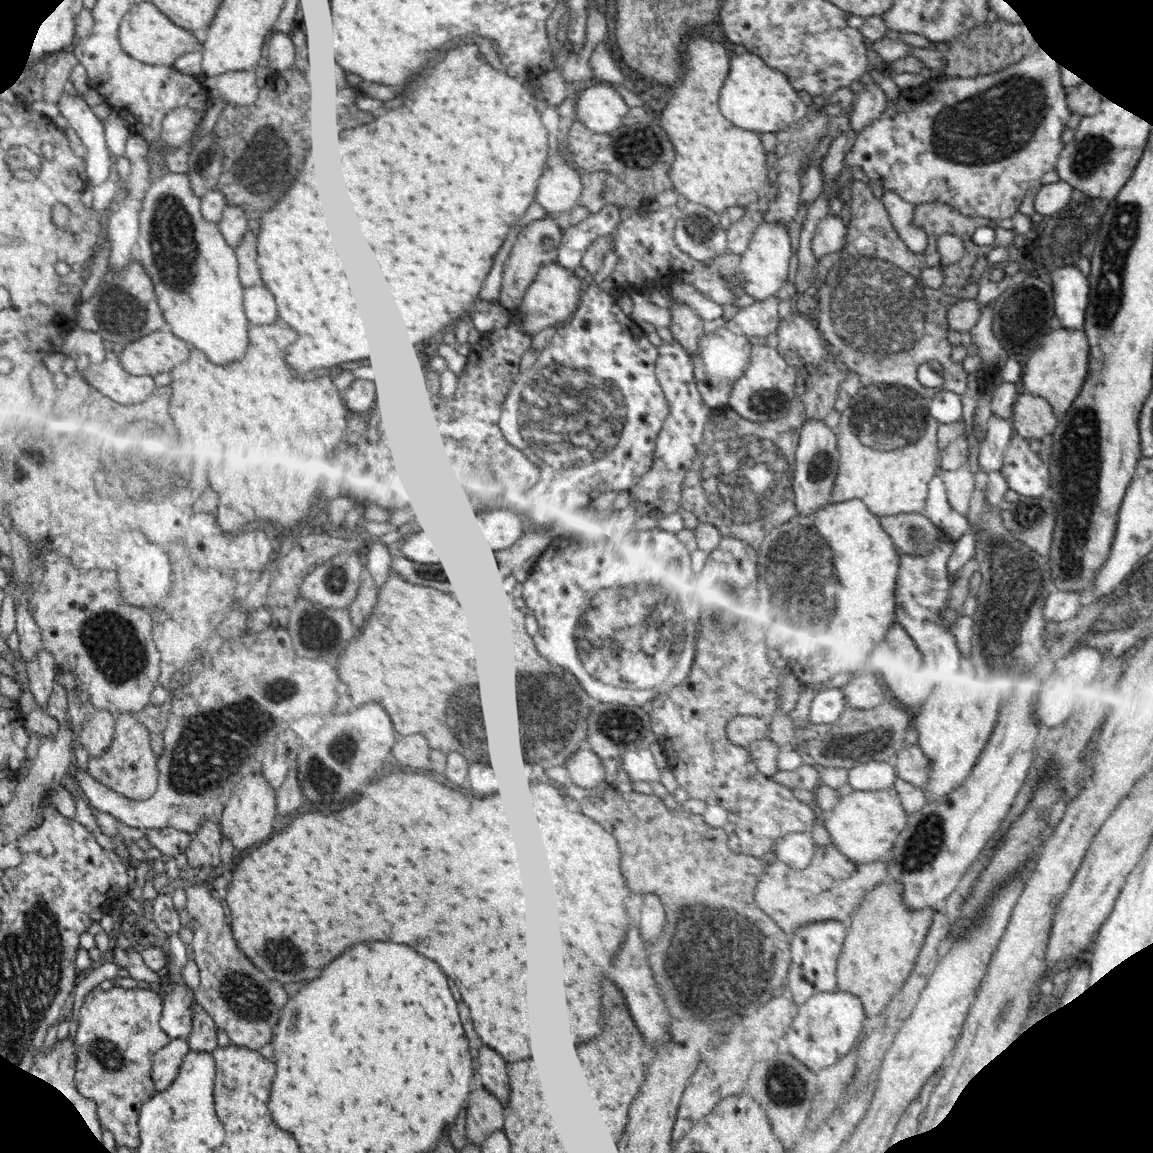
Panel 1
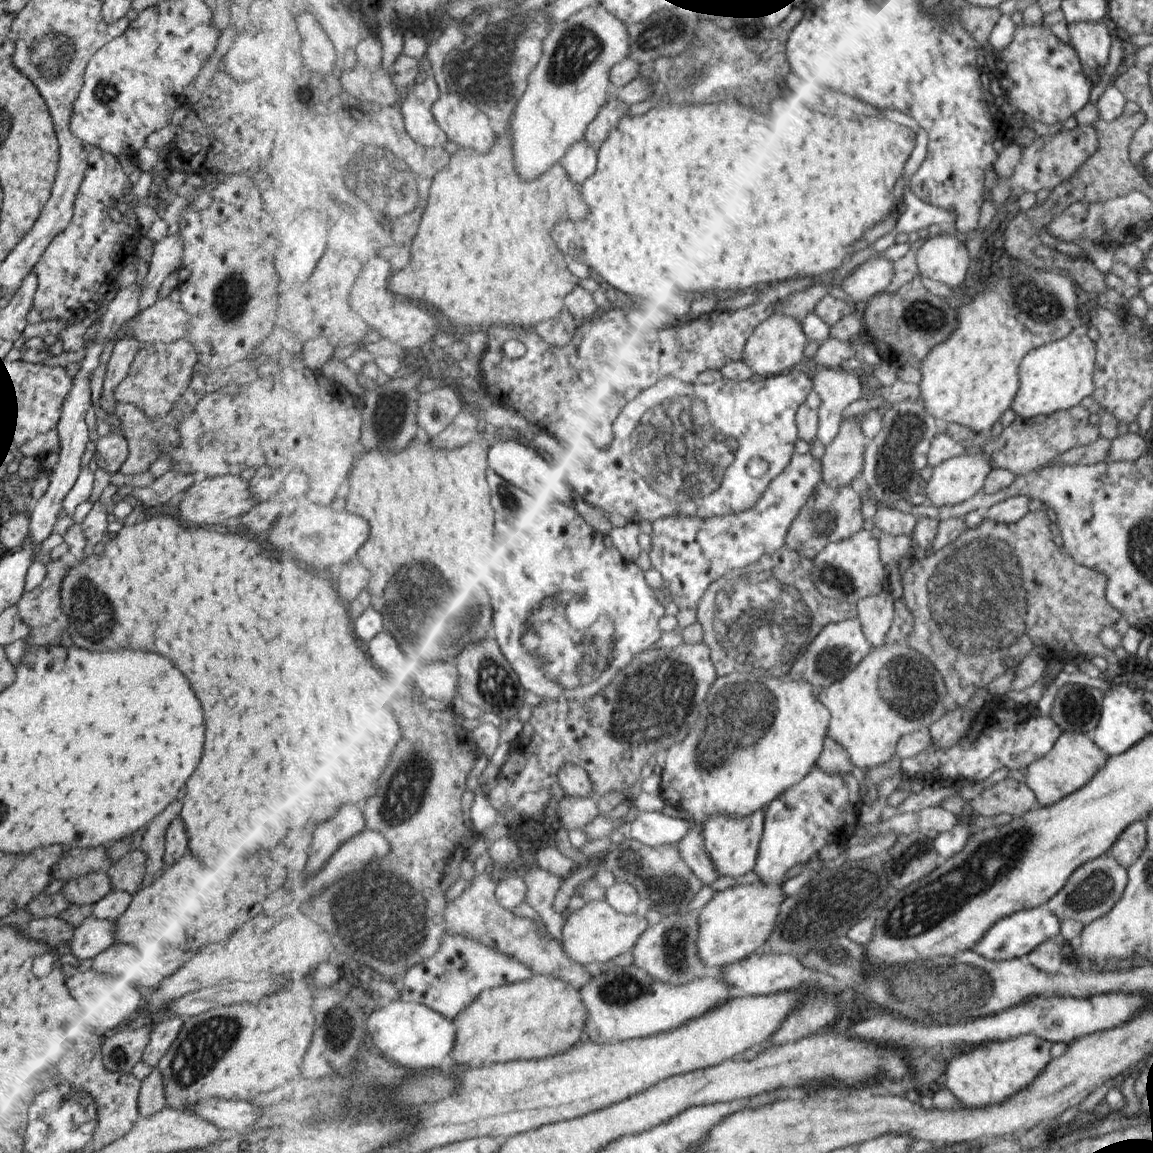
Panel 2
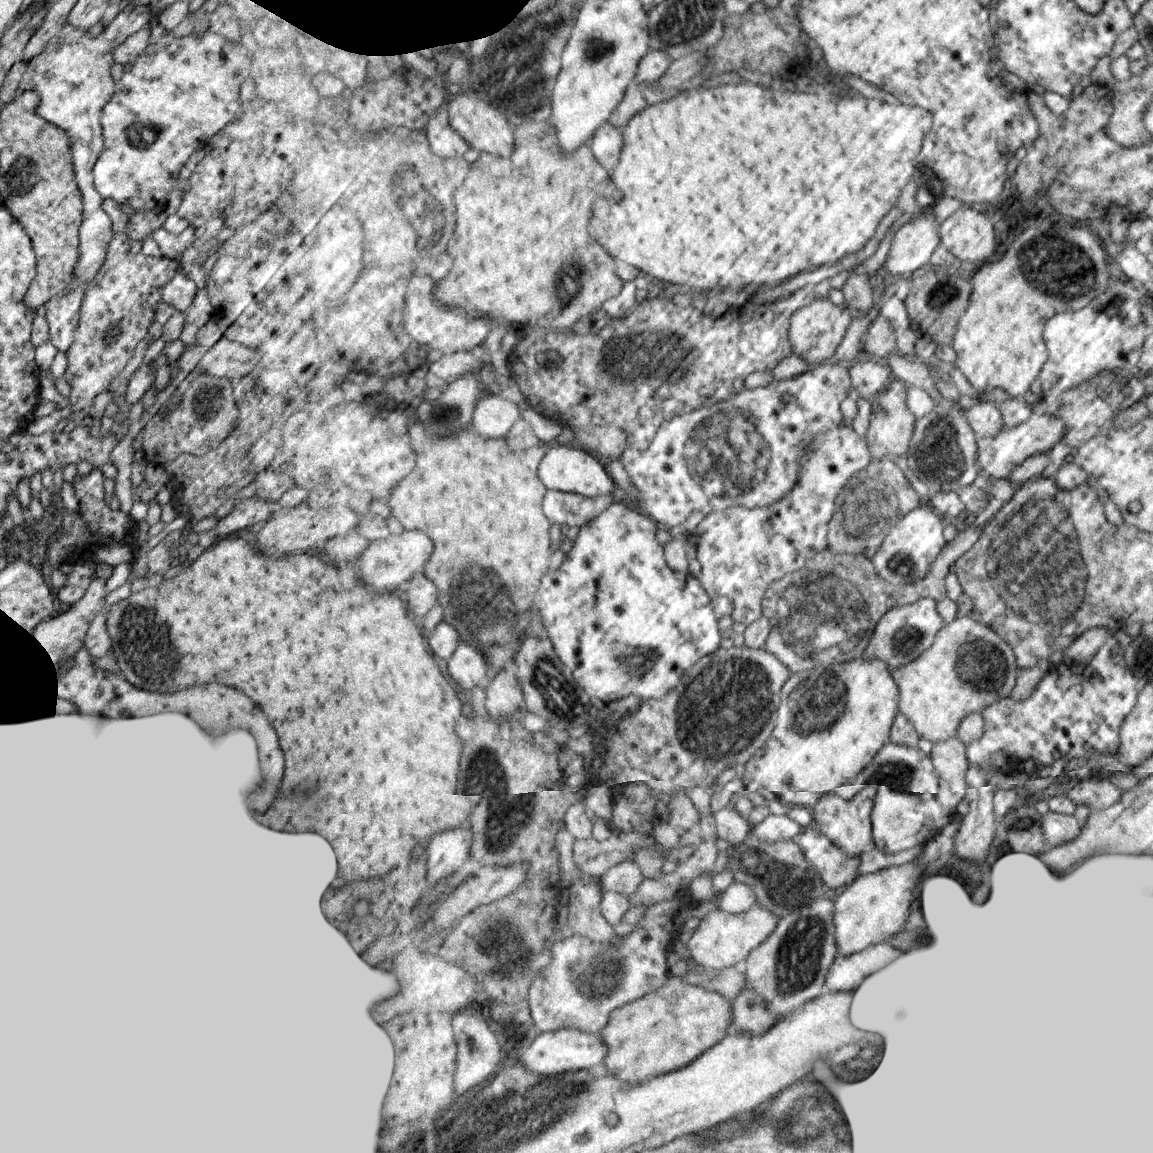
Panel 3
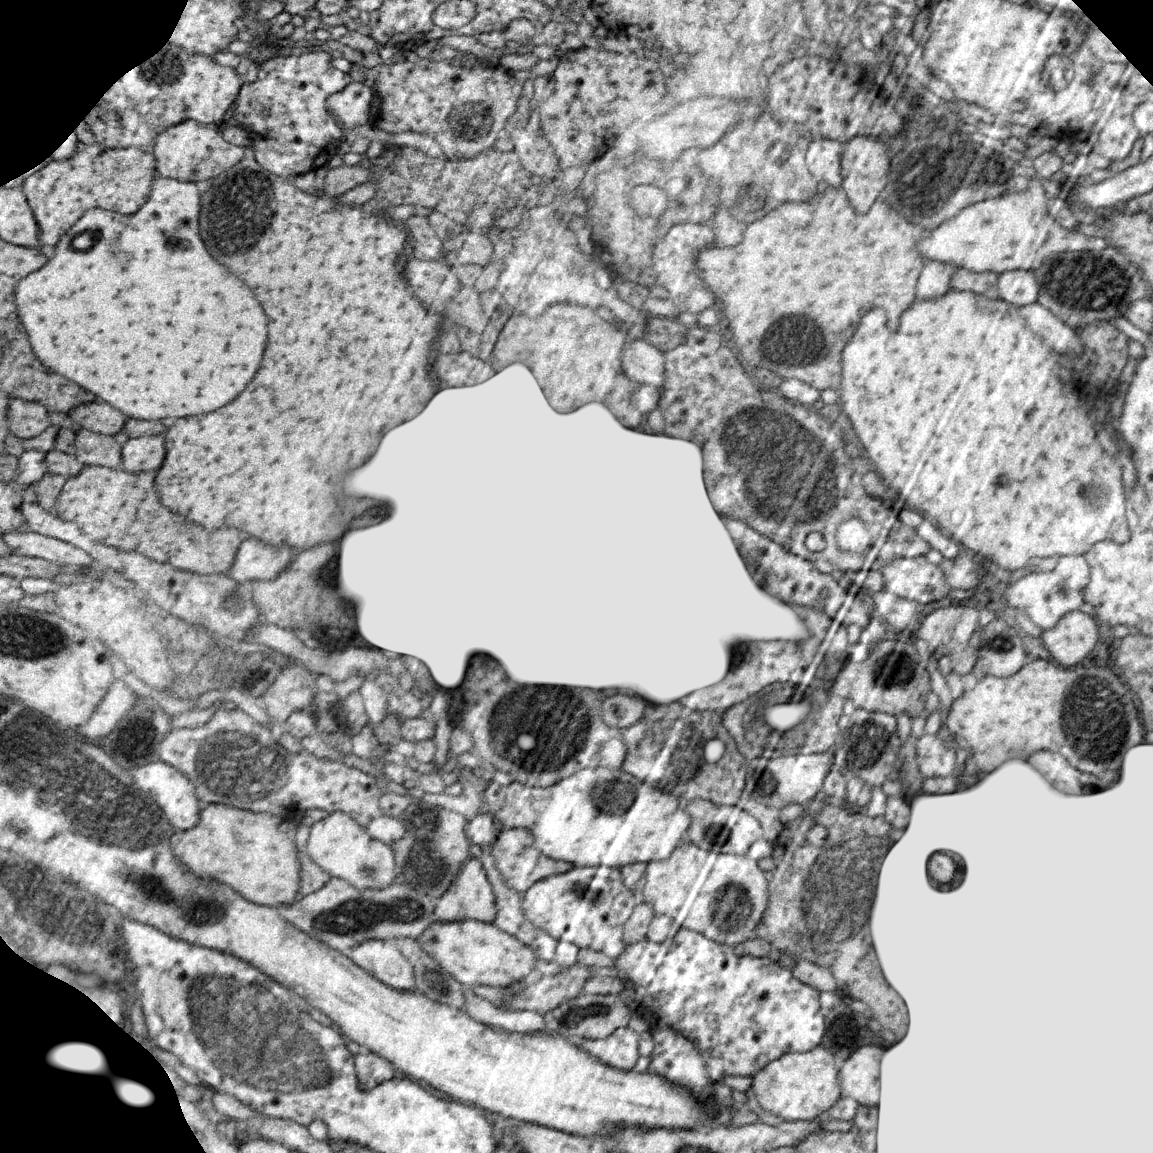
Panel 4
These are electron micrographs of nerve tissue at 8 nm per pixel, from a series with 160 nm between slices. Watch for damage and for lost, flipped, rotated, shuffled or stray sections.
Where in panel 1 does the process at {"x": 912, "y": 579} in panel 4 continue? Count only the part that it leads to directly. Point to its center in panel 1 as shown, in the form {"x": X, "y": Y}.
{"x": 554, "y": 297}

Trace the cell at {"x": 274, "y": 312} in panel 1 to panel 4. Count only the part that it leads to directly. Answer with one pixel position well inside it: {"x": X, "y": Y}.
{"x": 934, "y": 281}

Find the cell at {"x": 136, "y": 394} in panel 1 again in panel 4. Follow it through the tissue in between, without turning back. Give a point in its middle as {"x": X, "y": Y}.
{"x": 824, "y": 160}

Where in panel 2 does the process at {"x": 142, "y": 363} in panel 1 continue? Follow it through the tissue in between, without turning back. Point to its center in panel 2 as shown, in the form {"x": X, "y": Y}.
{"x": 471, "y": 128}

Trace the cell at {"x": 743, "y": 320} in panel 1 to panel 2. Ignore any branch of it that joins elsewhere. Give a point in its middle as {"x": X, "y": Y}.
{"x": 892, "y": 522}

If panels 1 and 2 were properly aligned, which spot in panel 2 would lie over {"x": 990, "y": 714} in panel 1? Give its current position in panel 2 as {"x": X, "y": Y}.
{"x": 738, "y": 948}

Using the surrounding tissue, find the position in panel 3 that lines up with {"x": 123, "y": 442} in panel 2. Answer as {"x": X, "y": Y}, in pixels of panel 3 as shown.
{"x": 172, "y": 491}

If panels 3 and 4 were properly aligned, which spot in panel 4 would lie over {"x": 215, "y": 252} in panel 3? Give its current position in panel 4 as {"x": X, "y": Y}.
{"x": 589, "y": 42}

